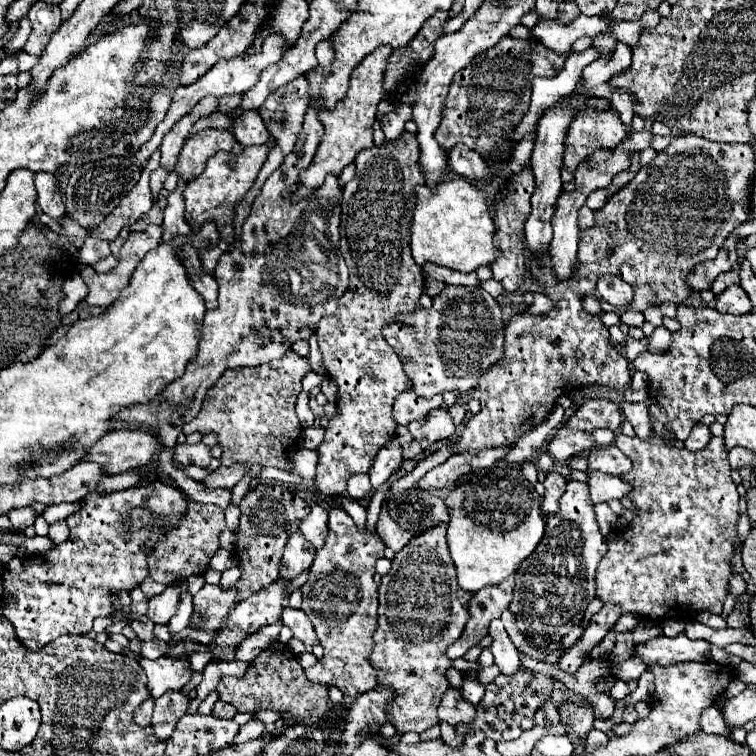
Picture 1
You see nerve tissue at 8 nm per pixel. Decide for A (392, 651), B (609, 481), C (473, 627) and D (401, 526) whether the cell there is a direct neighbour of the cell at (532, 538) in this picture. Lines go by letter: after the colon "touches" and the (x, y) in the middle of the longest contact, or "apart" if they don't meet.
A: touches (454, 564)
B: apart
C: touches (494, 584)
D: touches (446, 511)

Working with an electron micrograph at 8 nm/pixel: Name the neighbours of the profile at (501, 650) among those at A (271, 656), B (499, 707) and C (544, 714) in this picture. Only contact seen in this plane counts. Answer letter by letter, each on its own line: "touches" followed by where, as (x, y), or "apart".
A: apart
B: touches (511, 674)
C: apart

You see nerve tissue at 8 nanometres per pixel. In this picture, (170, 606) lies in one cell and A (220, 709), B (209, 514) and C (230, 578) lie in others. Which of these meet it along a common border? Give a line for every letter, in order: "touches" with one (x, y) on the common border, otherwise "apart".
A: apart
B: touches (176, 581)
C: apart

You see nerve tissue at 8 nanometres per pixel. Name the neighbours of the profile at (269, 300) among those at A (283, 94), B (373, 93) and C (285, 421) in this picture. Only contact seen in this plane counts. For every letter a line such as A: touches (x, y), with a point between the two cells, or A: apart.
A: touches (269, 177)
B: touches (309, 165)
C: touches (220, 376)

